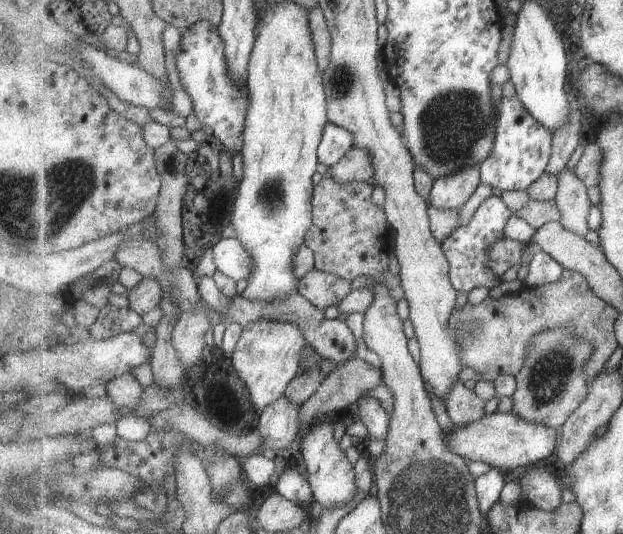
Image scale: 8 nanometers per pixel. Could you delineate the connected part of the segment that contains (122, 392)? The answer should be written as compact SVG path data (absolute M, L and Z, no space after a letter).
M133 372L110 380L106 388L107 398L118 407L129 407L130 409L138 408L145 390L145 386L140 383Z

